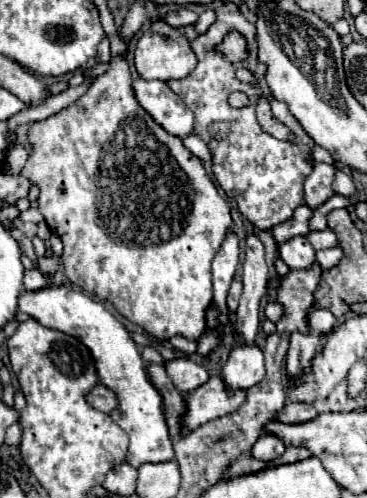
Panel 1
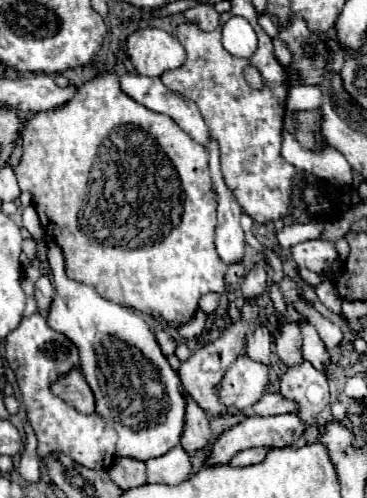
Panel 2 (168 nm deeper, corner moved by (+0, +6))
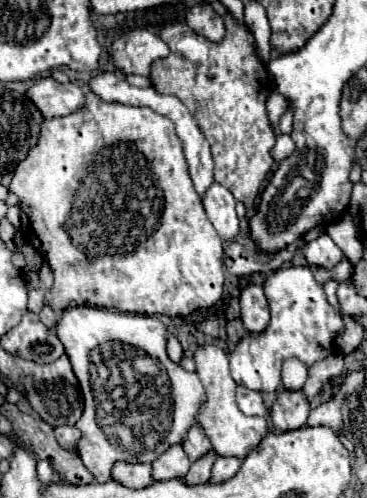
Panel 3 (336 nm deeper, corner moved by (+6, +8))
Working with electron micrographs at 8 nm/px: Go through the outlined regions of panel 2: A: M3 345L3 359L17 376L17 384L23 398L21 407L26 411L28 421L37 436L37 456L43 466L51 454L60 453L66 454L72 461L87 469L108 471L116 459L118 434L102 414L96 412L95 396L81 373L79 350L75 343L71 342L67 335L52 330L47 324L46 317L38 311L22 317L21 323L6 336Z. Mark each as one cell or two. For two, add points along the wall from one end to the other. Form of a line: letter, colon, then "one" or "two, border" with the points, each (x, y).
A: two, border (79, 369), (72, 369), (65, 373), (50, 388), (79, 411), (83, 413), (95, 412)

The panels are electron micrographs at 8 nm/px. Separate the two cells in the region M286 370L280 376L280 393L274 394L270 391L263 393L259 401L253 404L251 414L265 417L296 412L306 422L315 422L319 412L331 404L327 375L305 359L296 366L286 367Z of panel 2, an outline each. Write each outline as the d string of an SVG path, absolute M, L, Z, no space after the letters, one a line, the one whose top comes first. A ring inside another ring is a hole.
M305 359L286 370L280 376L280 394L297 404L300 418L315 422L319 412L331 404L327 375Z
M266 391L259 401L253 404L251 414L265 417L293 413L297 410L298 406L292 400L288 400L280 393Z

